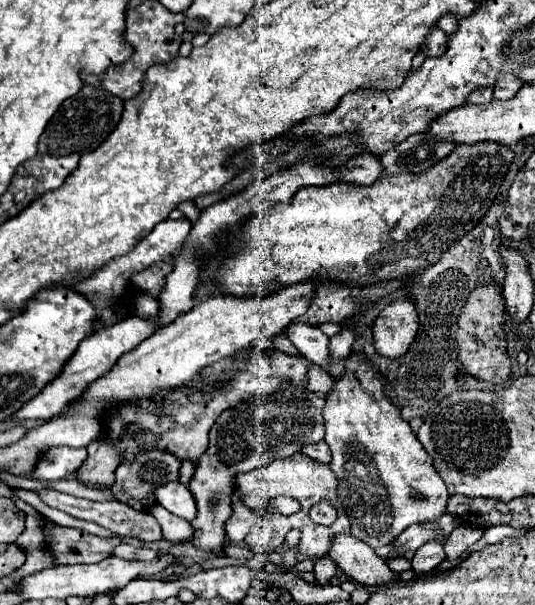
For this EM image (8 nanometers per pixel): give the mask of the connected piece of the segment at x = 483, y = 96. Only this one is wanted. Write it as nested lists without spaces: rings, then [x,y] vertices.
[[[481,87],[481,89],[473,91],[467,101],[469,103],[489,103],[491,99],[493,99],[493,89],[491,87]]]

